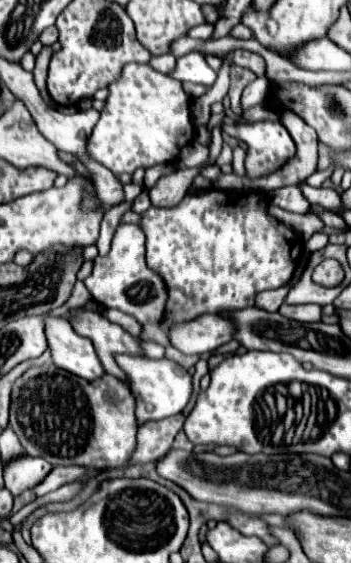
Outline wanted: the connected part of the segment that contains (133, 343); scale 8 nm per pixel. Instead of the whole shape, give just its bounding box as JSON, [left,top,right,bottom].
[73,310,145,380]

